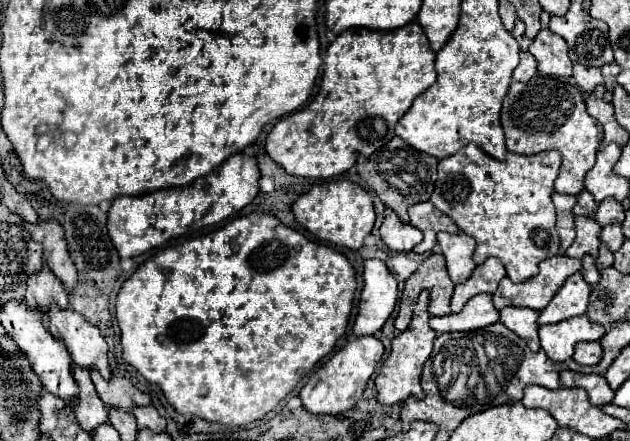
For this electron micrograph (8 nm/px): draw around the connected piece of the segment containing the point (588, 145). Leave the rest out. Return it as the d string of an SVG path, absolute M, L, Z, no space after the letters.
M539 74L525 84L513 82L503 100L501 126L505 130L509 152L539 154L545 150L559 150L563 154L563 168L555 182L555 190L559 194L579 194L585 188L583 180L595 164L603 130L597 120L587 114L583 92L571 84L571 80Z

